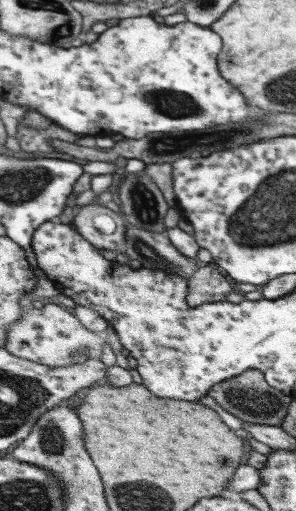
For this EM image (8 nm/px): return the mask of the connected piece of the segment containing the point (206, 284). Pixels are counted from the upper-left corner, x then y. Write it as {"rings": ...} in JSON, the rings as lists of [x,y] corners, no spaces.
{"rings":[[[217,263],[204,266],[190,280],[190,293],[187,301],[191,307],[198,307],[210,302],[225,302],[235,293],[249,293],[256,291],[252,283],[238,283],[235,288],[233,283],[219,271]]]}

